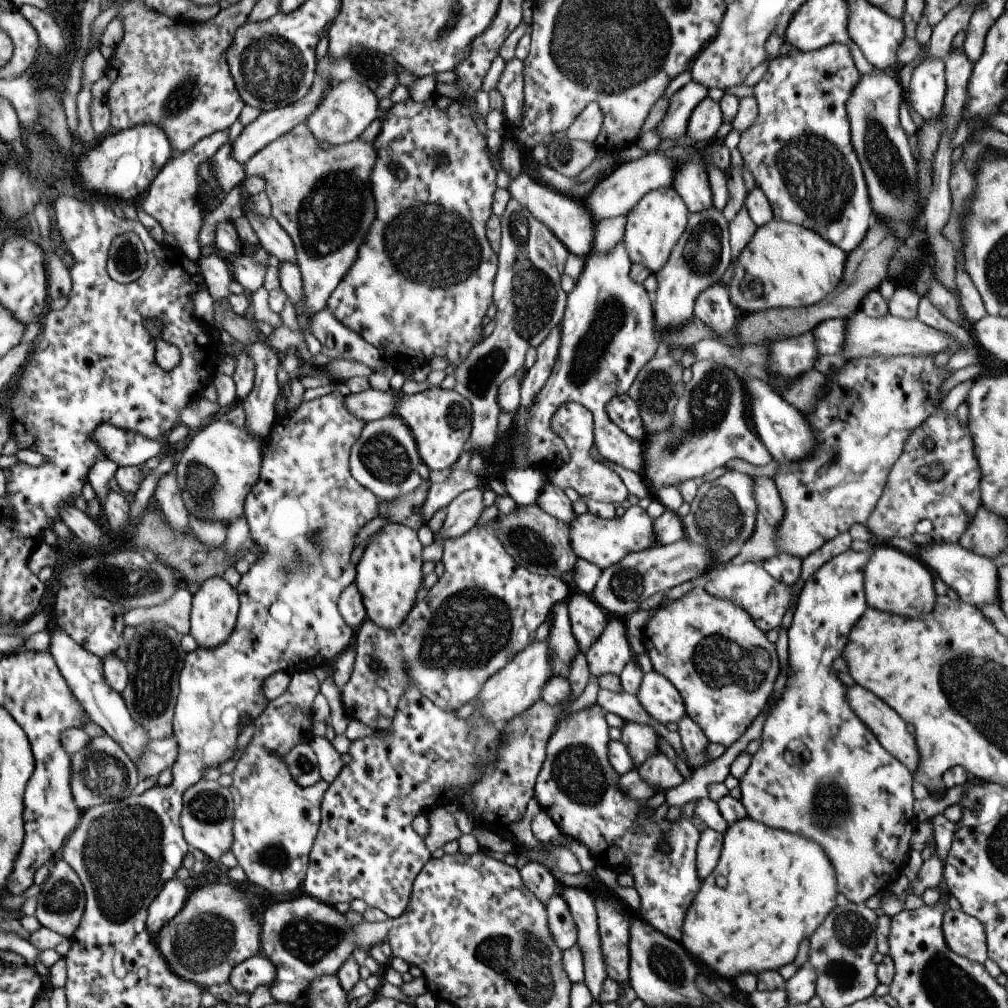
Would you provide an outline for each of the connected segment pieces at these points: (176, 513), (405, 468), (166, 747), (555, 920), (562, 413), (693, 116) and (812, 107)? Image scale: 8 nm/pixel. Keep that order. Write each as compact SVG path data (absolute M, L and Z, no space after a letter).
M167 471L159 476L152 495L159 505L160 516L174 531L191 533L175 471Z
M399 418L364 422L357 440L351 445L348 469L353 479L372 492L377 500L390 501L415 490L422 479L417 473L421 462L408 426Z
M173 736L164 739L150 739L134 764L139 780L157 776L159 771L170 768L177 754L176 740Z
M559 893L551 895L545 902L547 928L555 946L563 952L576 944L576 928L569 909Z
M577 403L561 405L551 417L550 427L555 433L555 437L563 440L570 456L567 464L559 467L555 472L545 475L551 484L562 489L573 488L584 500L590 498L599 502L609 502L614 506L627 498L629 493L619 476L589 456L589 447L593 444L592 414L586 408Z
M702 98L692 108L686 122L686 136L697 142L697 147L713 141L717 128L722 123L718 102Z
M831 43L827 46L812 50L803 51L791 49L786 54L777 55L769 60L767 69L761 79L752 86L752 95L756 100L757 112L753 122L740 132L738 144L736 146L742 156L742 165L751 172L755 184L759 187L769 201L772 218L775 220L790 222L812 230L815 234L822 236L823 240L837 246L845 254L850 253L866 235L868 226L871 224L872 210L868 195L866 194L866 182L862 175L857 155L850 141L850 126L847 118L845 101L849 98L851 91L860 79L860 72L856 69L854 60L851 58L850 50L839 43Z

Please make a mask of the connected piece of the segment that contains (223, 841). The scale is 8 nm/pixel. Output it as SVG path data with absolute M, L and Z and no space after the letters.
M198 779L184 790L182 803L179 826L183 840L190 850L197 848L208 859L217 861L232 841L233 805L228 787L221 786L217 780Z

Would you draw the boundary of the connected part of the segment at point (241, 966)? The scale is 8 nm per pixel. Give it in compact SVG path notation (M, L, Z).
M257 954L236 964L228 976L229 984L237 992L245 992L249 995L257 986L270 988L275 979L275 967L263 954Z

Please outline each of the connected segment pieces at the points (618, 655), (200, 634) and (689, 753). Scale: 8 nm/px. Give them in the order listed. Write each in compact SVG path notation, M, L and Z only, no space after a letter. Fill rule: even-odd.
M608 617L605 628L585 652L588 673L598 678L602 674L618 675L632 660L623 619Z
M221 576L204 580L189 600L190 634L197 642L197 647L210 649L217 647L229 639L233 630L238 611L238 596L234 587L231 587Z
M683 715L677 722L677 732L683 747L687 766L695 770L698 766L703 766L708 760L705 758L705 747L708 740L703 731L691 718Z

